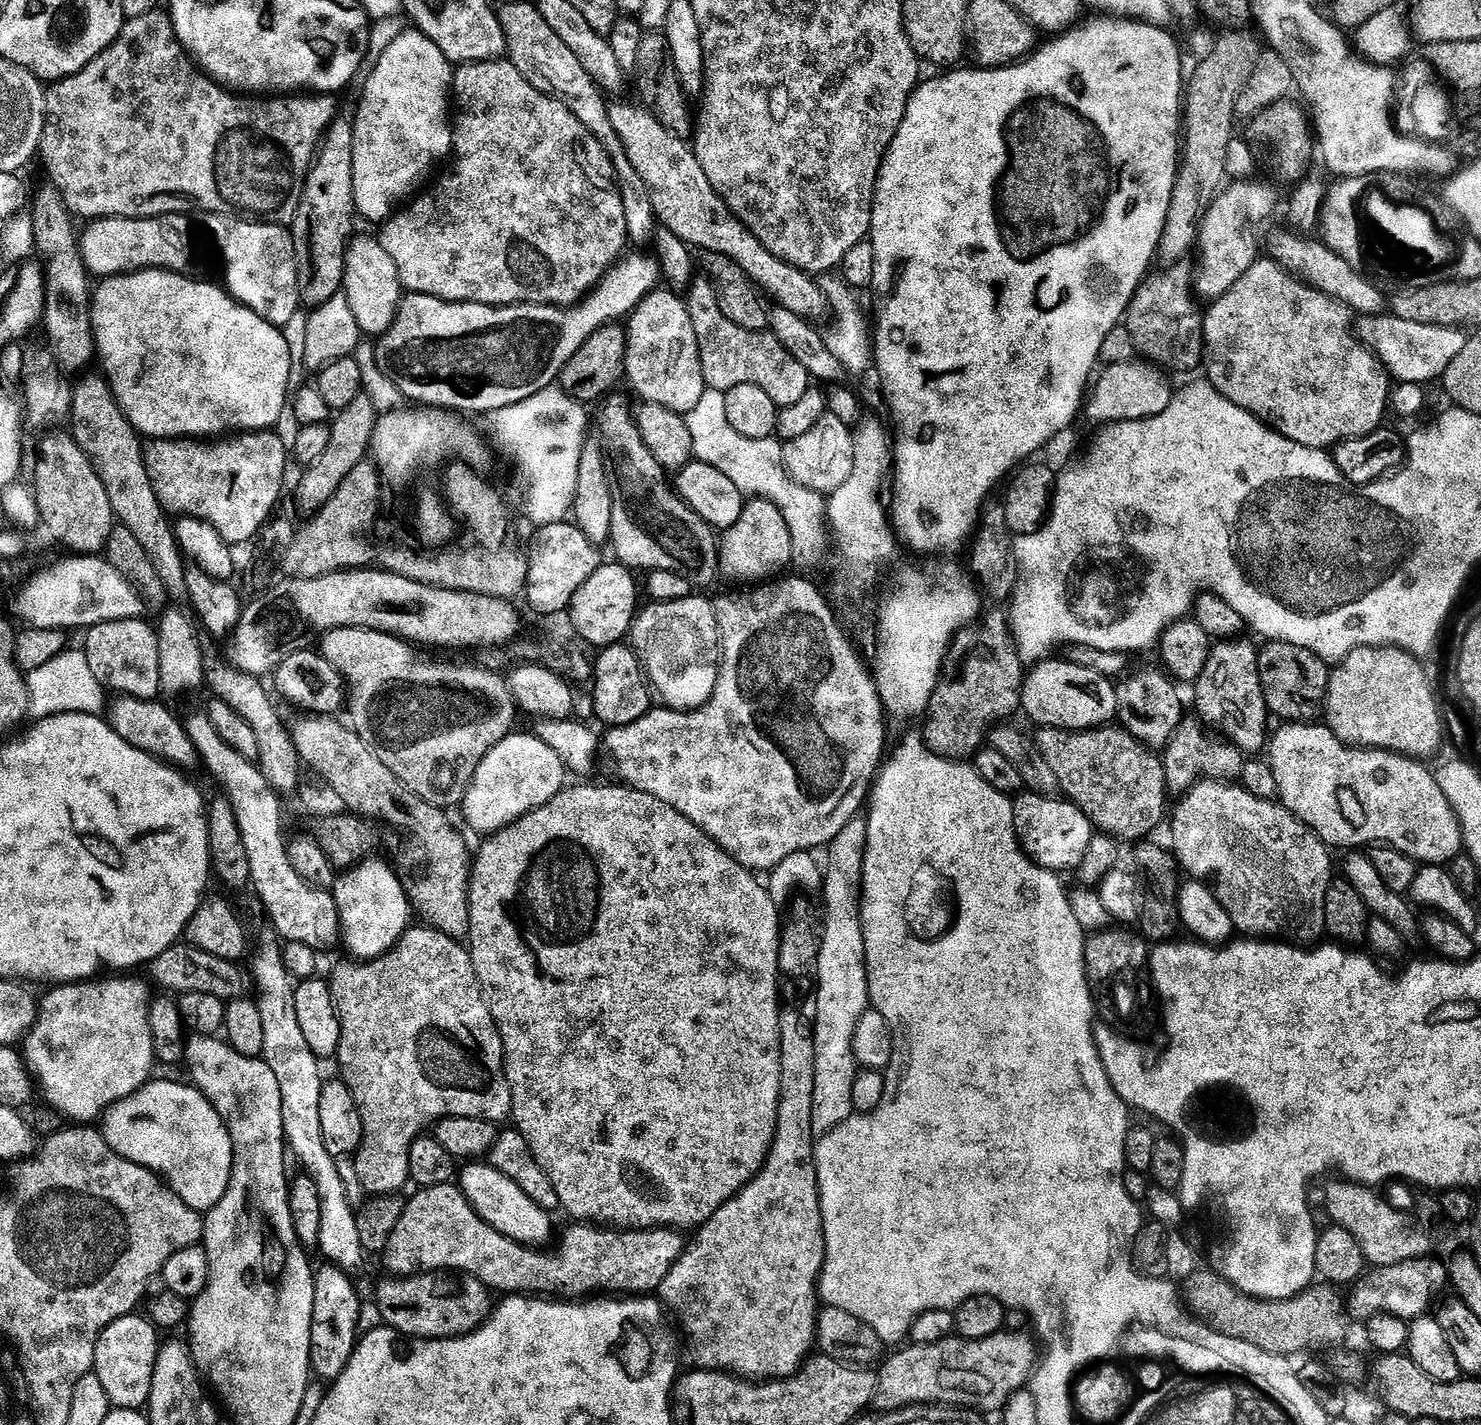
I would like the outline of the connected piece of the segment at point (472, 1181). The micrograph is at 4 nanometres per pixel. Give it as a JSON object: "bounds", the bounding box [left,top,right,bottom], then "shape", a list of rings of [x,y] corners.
{"bounds":[458,1162,549,1246],"shape":[[[468,1162],[459,1169],[458,1187],[472,1203],[472,1208],[494,1230],[498,1230],[511,1240],[533,1246],[548,1236],[549,1213],[532,1200],[528,1193],[511,1180],[505,1172],[501,1172],[491,1162]]]}

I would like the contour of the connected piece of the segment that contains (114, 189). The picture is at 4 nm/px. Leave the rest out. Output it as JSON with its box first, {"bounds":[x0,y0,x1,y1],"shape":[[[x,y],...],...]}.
{"bounds":[39,10,338,222],"shape":[[[157,10],[150,14],[142,14],[142,18],[134,18],[128,20],[125,23],[125,28],[119,29],[115,42],[108,47],[102,54],[98,54],[98,58],[94,58],[88,63],[84,69],[78,74],[68,76],[64,80],[57,80],[47,89],[48,93],[48,119],[44,121],[44,133],[40,139],[40,151],[39,155],[44,156],[44,164],[48,167],[51,183],[55,184],[60,192],[64,196],[64,201],[68,203],[68,209],[72,211],[73,217],[81,218],[85,216],[85,221],[91,222],[101,218],[111,218],[113,216],[125,216],[128,220],[139,220],[141,218],[151,218],[154,216],[174,216],[177,214],[191,213],[191,208],[197,208],[200,214],[219,214],[225,218],[231,217],[233,214],[243,214],[248,218],[268,218],[271,212],[279,210],[283,204],[288,204],[291,200],[298,200],[298,202],[304,200],[304,185],[308,183],[308,169],[311,168],[313,159],[322,143],[322,137],[325,132],[328,131],[333,120],[338,115],[338,109],[336,109],[337,97],[332,94],[288,94],[283,98],[249,98],[244,94],[237,94],[235,91],[229,90],[216,83],[211,76],[205,74],[194,63],[191,56],[184,51],[184,47],[178,42],[176,37],[176,31],[172,25],[172,17],[167,11]]]}

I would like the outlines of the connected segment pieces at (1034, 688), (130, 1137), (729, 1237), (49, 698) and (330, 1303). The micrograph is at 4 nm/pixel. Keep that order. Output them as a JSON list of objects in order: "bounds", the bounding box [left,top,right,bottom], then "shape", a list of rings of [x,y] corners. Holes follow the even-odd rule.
[{"bounds":[1019,658,1118,732],"shape":[[[1045,658],[1031,665],[1024,688],[1019,689],[1020,708],[1040,728],[1062,728],[1085,732],[1115,721],[1118,716],[1117,685],[1111,684],[1096,668],[1075,664],[1072,660]]]},{"bounds":[102,1080,234,1214],"shape":[[[156,1080],[139,1088],[102,1117],[102,1131],[109,1146],[122,1158],[159,1174],[172,1191],[177,1192],[195,1212],[206,1214],[223,1198],[232,1181],[234,1145],[232,1133],[219,1108],[191,1083],[175,1084],[172,1080]]]},{"bounds":[663,1128,824,1378],"shape":[[[776,1128],[776,1137],[772,1149],[768,1151],[768,1160],[764,1169],[756,1175],[746,1187],[730,1202],[726,1202],[708,1219],[708,1223],[699,1229],[700,1241],[689,1243],[681,1258],[666,1274],[663,1290],[670,1300],[676,1299],[677,1310],[681,1320],[686,1323],[690,1335],[696,1336],[695,1364],[702,1370],[727,1370],[732,1374],[741,1374],[746,1378],[783,1378],[800,1371],[813,1351],[812,1343],[817,1343],[818,1317],[818,1281],[824,1269],[824,1219],[820,1209],[820,1183],[816,1173],[816,1141],[817,1137],[808,1140],[808,1128],[800,1132],[800,1128]],[[764,1180],[768,1180],[768,1200],[776,1200],[776,1204],[760,1204],[764,1196],[760,1196],[760,1188],[764,1188]],[[780,1200],[796,1200],[796,1204],[780,1204]]]},{"bounds":[26,648,108,721],"shape":[[[66,648],[64,652],[26,676],[28,700],[27,717],[31,721],[45,720],[62,713],[84,713],[100,716],[108,706],[101,677],[82,648]]]},{"bounds":[312,1267,361,1382],"shape":[[[325,1267],[316,1272],[312,1319],[312,1370],[321,1381],[333,1382],[346,1370],[352,1352],[356,1348],[358,1333],[361,1331],[360,1296],[352,1285],[354,1280],[351,1275],[340,1267]]]}]

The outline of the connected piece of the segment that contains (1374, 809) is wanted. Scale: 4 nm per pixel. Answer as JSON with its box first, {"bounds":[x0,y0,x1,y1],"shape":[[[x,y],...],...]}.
{"bounds":[1270,722,1464,865],"shape":[[[1288,722],[1280,729],[1275,729],[1274,735],[1270,740],[1270,748],[1272,744],[1272,756],[1270,755],[1270,763],[1274,770],[1274,776],[1278,778],[1278,796],[1282,801],[1285,808],[1297,816],[1303,824],[1308,825],[1309,828],[1313,828],[1316,825],[1316,812],[1322,812],[1326,806],[1328,806],[1328,792],[1334,790],[1334,792],[1340,792],[1340,804],[1342,804],[1342,810],[1346,814],[1346,818],[1356,826],[1358,830],[1358,836],[1360,836],[1361,846],[1391,846],[1397,851],[1404,853],[1405,856],[1411,856],[1413,860],[1417,862],[1423,862],[1425,865],[1447,865],[1448,860],[1455,858],[1459,852],[1462,852],[1462,845],[1464,842],[1464,831],[1460,829],[1460,819],[1456,816],[1456,811],[1450,806],[1450,802],[1446,798],[1446,794],[1442,794],[1442,790],[1438,786],[1435,775],[1431,771],[1427,772],[1423,768],[1419,759],[1405,756],[1399,752],[1391,750],[1369,750],[1363,746],[1349,746],[1344,743],[1343,740],[1339,740],[1333,733],[1332,729],[1327,726],[1321,726],[1316,722]]]}

